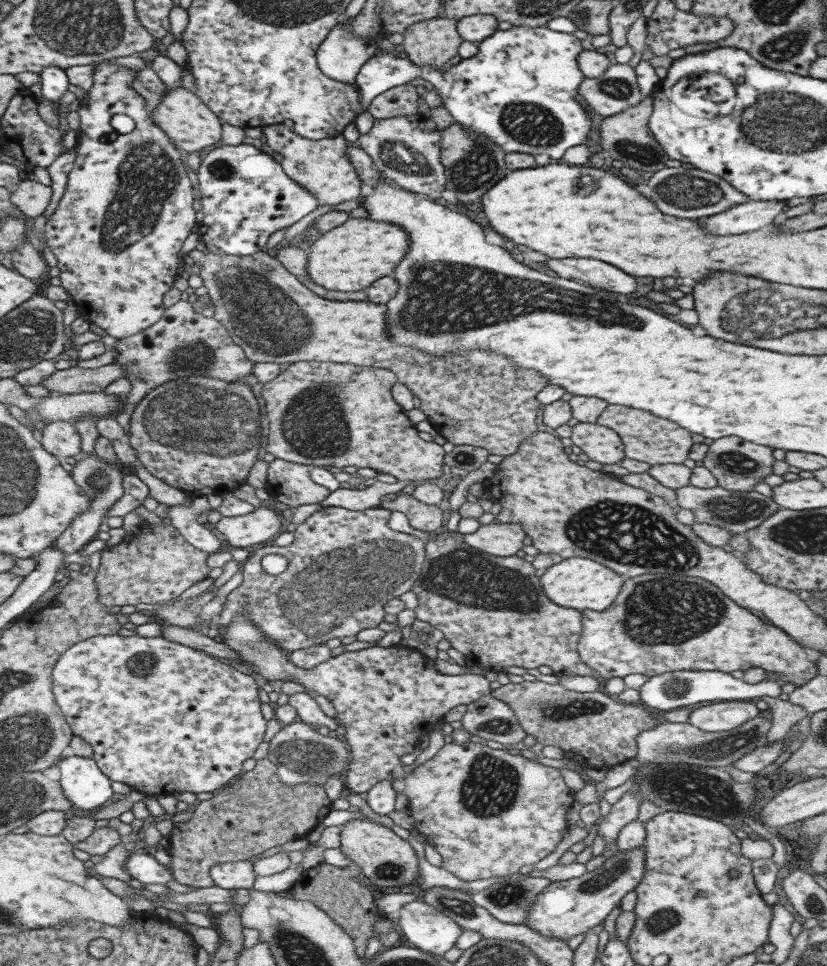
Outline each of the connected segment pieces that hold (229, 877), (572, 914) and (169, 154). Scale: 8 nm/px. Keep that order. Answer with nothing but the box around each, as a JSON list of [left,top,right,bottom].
[[210,861,257,889],[524,845,646,939],[44,61,197,339]]

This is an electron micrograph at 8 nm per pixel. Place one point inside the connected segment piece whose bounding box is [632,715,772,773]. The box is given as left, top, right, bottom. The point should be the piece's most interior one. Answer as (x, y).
(672, 743)

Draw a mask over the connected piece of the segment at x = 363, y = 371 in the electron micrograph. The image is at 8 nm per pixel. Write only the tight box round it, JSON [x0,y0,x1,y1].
[262,361,448,481]

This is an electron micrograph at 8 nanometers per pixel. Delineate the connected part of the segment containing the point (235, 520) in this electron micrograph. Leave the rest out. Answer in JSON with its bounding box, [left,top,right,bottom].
[214,507,282,550]

